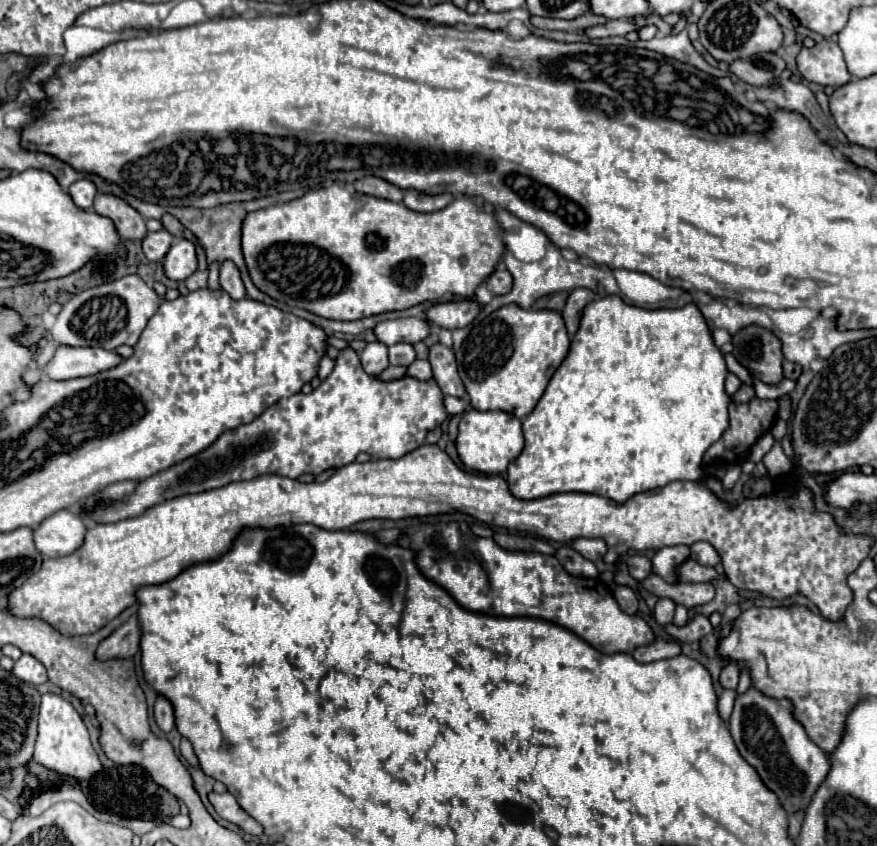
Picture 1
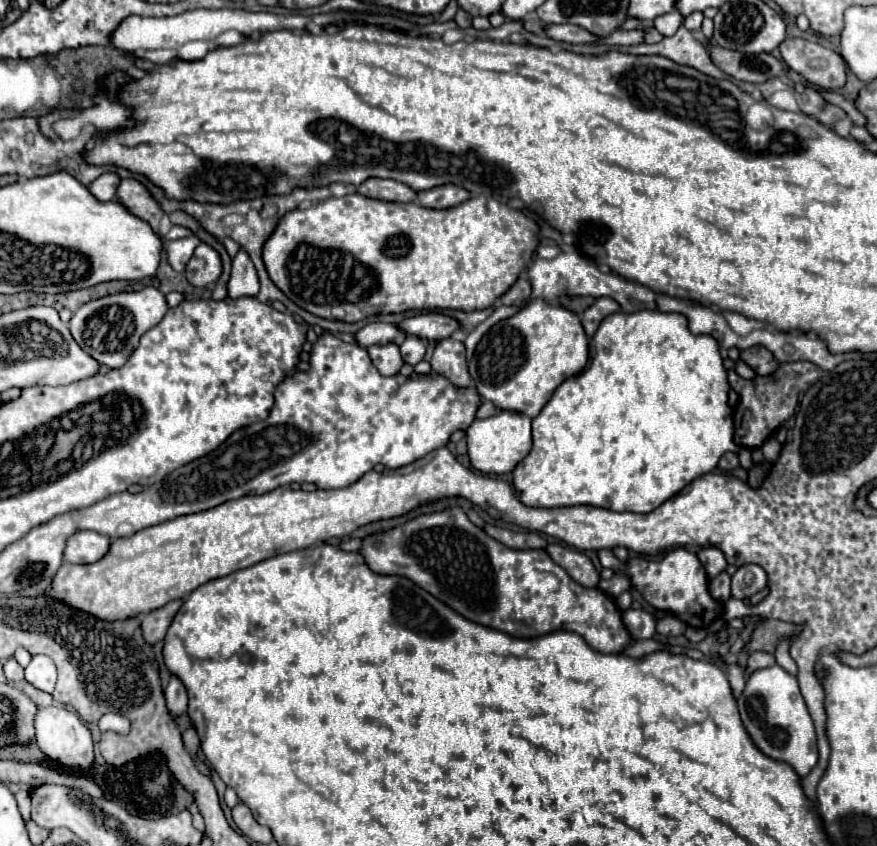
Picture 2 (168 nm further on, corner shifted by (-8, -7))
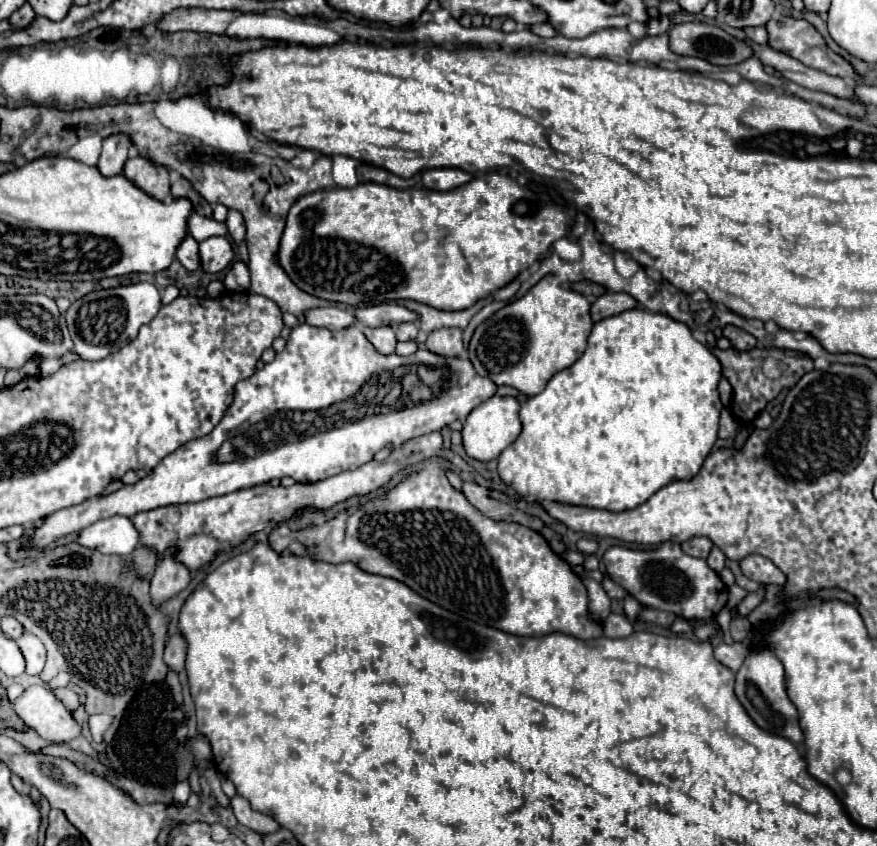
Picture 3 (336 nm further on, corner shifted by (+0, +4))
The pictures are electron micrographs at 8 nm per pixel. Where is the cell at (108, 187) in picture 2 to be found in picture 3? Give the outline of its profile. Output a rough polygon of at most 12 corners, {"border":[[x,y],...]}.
{"border":[[123,134],[103,140],[97,168],[117,176],[129,156],[131,142]]}

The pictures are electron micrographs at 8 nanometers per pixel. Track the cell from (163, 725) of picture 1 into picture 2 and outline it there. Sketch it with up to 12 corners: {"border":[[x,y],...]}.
{"border":[[171,675],[165,699],[171,715],[187,711],[187,689]]}

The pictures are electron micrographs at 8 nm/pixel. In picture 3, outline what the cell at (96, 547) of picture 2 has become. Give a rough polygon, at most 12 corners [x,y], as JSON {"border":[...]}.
{"border":[[125,516],[83,528],[77,544],[101,554],[131,554],[139,544]]}

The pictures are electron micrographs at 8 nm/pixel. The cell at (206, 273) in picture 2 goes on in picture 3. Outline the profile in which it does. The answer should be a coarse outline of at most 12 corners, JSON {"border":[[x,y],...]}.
{"border":[[223,236],[199,242],[203,272],[221,272],[233,262],[233,244]]}

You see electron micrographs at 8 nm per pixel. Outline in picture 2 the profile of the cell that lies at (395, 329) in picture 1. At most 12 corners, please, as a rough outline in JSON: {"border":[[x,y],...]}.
{"border":[[367,323],[355,333],[361,347],[397,343],[405,339],[399,327]]}

